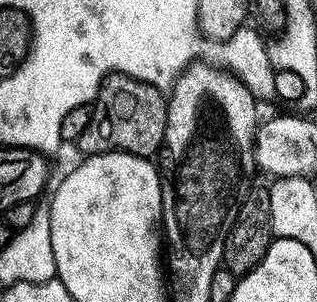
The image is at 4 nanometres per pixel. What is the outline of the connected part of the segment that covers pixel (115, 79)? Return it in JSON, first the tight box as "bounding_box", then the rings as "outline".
{"bounding_box":[75,75,167,157],"outline":[[[108,75],[91,104],[90,124],[75,142],[82,156],[122,151],[132,155],[153,157],[162,150],[167,129],[167,95],[160,87],[152,87],[130,75]]]}

